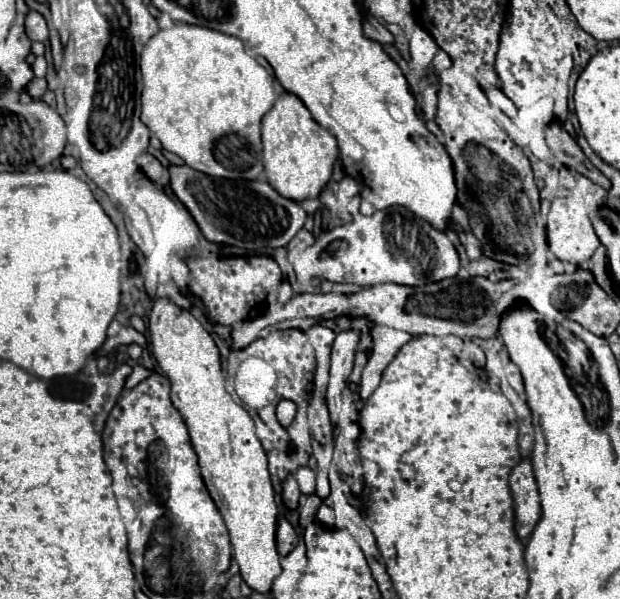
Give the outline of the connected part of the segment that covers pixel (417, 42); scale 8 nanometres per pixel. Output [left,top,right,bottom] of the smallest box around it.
[409,27,439,68]

